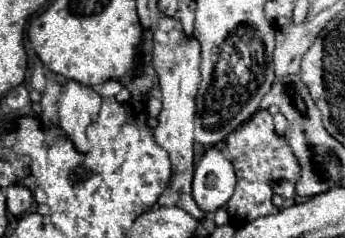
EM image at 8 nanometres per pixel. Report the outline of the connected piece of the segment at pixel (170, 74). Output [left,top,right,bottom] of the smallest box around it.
[152,17,204,219]

